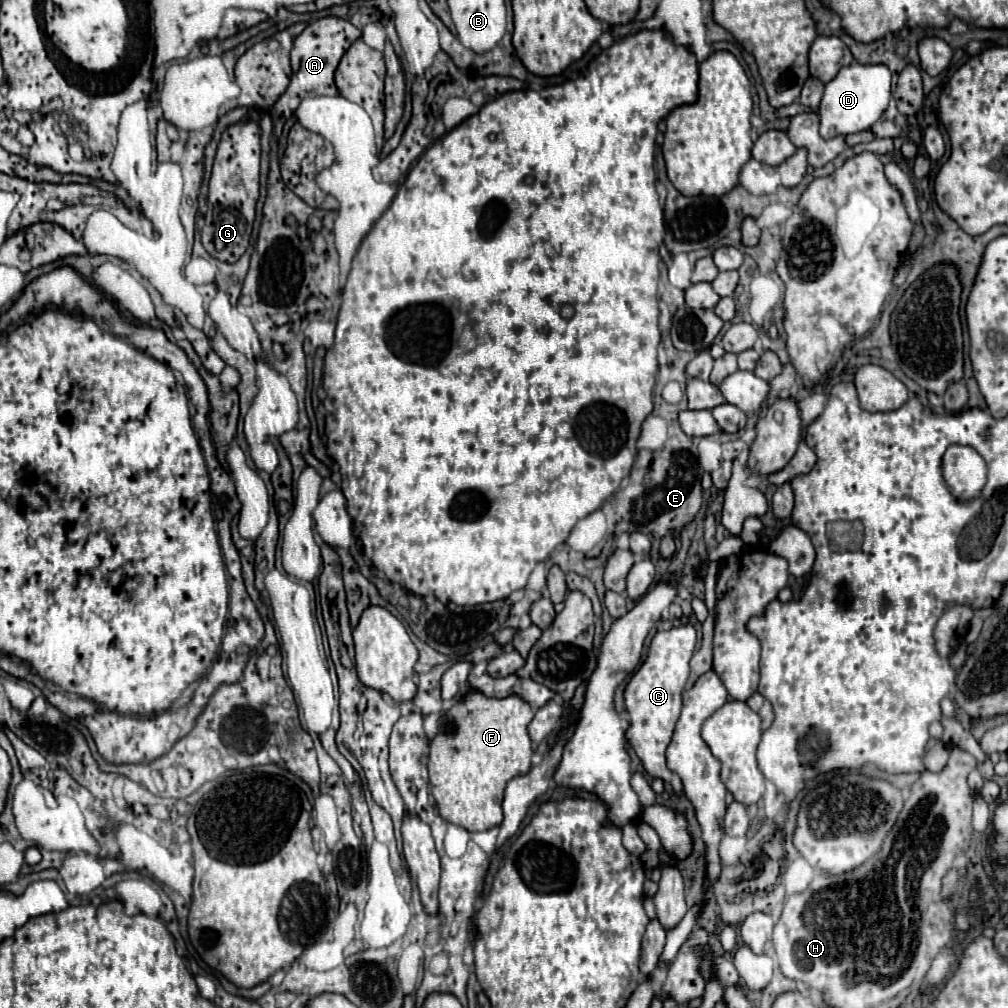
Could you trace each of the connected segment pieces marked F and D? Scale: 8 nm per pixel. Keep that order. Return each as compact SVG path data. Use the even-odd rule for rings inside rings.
M469 690L463 696L453 700L453 706L443 714L439 732L429 740L427 752L427 772L431 784L431 796L435 798L439 816L447 822L463 826L469 832L489 830L499 826L503 820L503 790L507 782L519 774L529 772L531 768L531 740L527 734L527 726L533 720L535 712L529 704L525 704L519 696L507 698L487 698L479 690Z
M853 62L843 66L837 76L825 84L825 92L819 104L819 120L821 120L821 136L847 136L861 130L867 130L875 124L885 112L891 98L891 72L883 64L859 64Z

